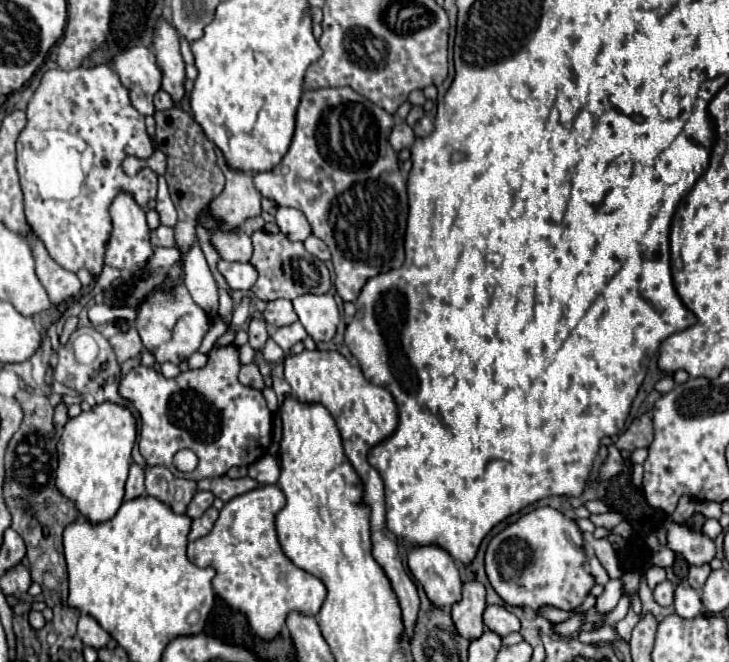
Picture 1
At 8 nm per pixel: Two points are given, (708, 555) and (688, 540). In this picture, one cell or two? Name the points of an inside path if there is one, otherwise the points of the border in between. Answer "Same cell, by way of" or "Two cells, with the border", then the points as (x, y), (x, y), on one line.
Same cell, by way of (690, 556)

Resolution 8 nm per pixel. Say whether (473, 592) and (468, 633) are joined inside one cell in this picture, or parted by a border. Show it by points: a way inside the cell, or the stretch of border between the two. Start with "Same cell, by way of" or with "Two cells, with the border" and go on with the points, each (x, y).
Same cell, by way of (471, 615)

